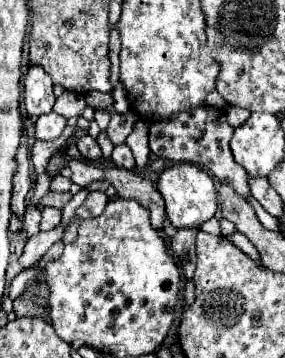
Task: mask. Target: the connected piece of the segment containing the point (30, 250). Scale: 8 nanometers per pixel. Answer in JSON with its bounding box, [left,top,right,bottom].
[20,225,64,269]

